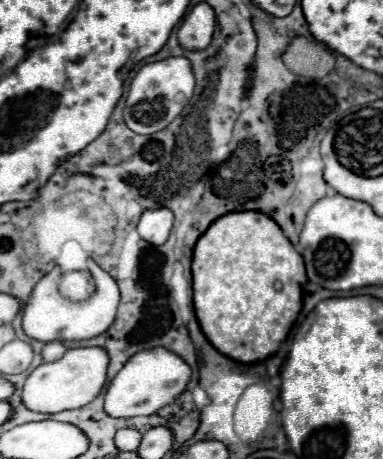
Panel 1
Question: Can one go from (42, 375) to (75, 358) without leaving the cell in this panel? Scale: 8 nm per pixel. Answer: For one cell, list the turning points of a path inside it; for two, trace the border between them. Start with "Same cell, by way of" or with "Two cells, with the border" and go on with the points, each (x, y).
Same cell, by way of (40, 373)

